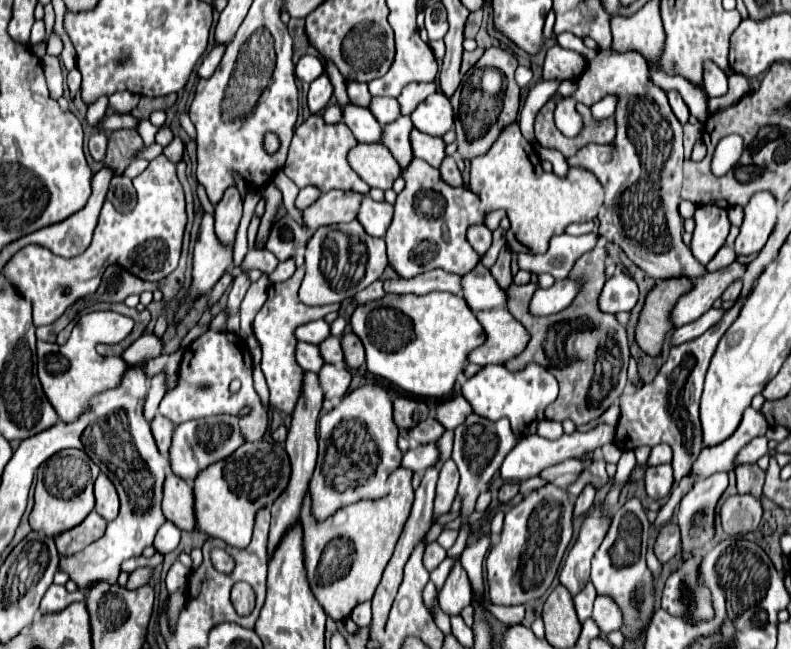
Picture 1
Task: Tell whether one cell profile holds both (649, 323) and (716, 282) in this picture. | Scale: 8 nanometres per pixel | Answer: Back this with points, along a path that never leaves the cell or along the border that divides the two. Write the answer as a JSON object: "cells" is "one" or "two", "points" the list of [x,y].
{"cells":"two","points":[[675,327],[672,322],[672,312],[676,304],[681,301],[682,296],[691,292],[692,288],[694,288],[693,279]]}

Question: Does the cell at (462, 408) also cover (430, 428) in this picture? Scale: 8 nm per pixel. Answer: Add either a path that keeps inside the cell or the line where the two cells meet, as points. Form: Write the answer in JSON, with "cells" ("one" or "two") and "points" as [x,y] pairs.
{"cells":"two","points":[[433,411],[436,415],[436,418],[438,419],[438,422],[440,422],[440,424],[443,424],[446,430]]}

